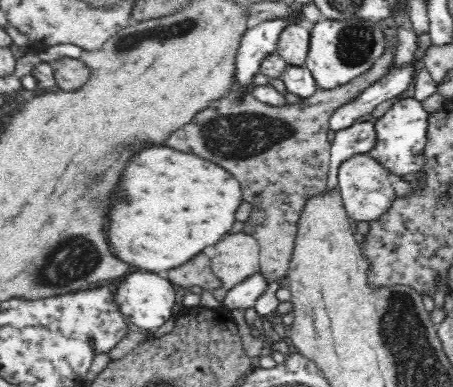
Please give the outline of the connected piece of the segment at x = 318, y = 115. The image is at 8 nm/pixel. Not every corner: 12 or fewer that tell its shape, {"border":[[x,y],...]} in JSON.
{"border":[[382,76],[269,106],[233,88],[165,146],[229,170],[260,273],[285,277],[327,192],[329,117]]}

